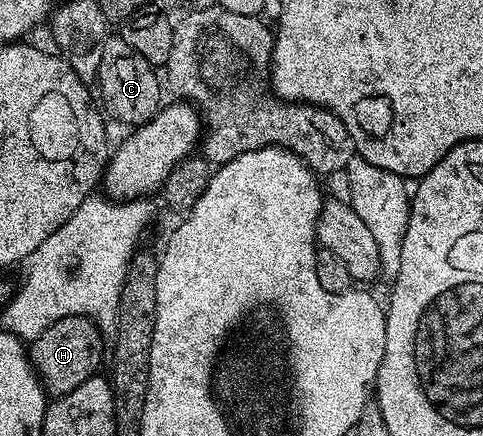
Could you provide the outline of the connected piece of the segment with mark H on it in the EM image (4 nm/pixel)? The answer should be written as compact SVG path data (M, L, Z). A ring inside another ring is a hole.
M72 314L63 320L55 320L51 328L32 339L27 353L46 395L60 396L71 392L71 388L79 388L79 384L100 371L97 369L101 366L101 357L107 354L107 342L91 318L84 314Z

